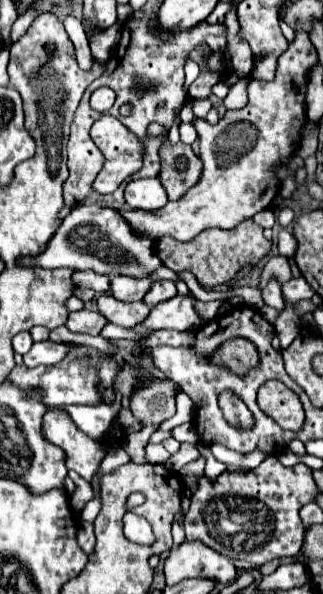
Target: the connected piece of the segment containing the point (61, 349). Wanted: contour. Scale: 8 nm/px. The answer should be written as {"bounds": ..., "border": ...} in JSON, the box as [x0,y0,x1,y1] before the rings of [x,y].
{"bounds":[24,340,68,368],"border":[[[52,340],[46,342],[34,342],[30,352],[24,354],[24,364],[28,368],[34,368],[38,364],[46,364],[52,366],[56,362],[60,362],[68,352],[68,344],[56,344]]]}

